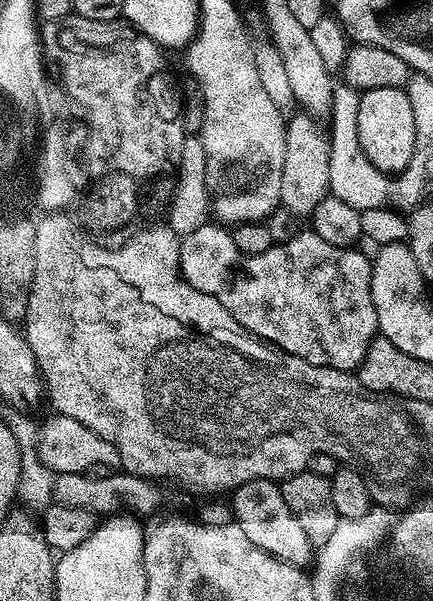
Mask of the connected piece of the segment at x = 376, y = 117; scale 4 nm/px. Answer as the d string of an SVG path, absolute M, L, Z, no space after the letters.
M391 87L364 90L357 101L356 133L362 151L375 167L390 175L405 170L417 148L417 124L408 92Z

